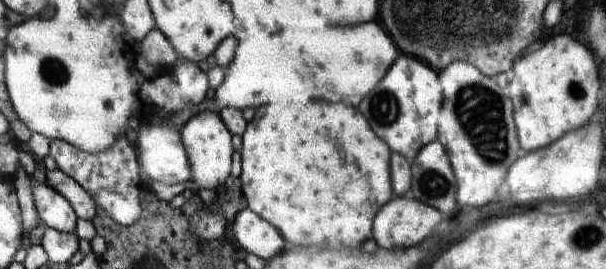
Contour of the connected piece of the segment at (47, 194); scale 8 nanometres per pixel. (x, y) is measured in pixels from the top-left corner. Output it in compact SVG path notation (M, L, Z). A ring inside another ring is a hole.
M32 176L30 179L34 188L34 201L40 220L58 231L76 235L78 215L74 208L71 208L70 201L45 183L38 185L33 181Z

